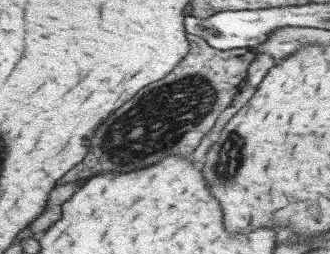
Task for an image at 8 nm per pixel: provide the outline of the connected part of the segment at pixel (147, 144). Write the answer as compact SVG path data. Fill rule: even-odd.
M186 33L185 37L189 47L184 58L164 78L143 86L98 125L86 156L55 182L56 187L106 172L132 172L172 154L186 156L198 146L202 136L212 128L212 118L240 90L246 68L256 52L247 48L219 51L198 35Z

